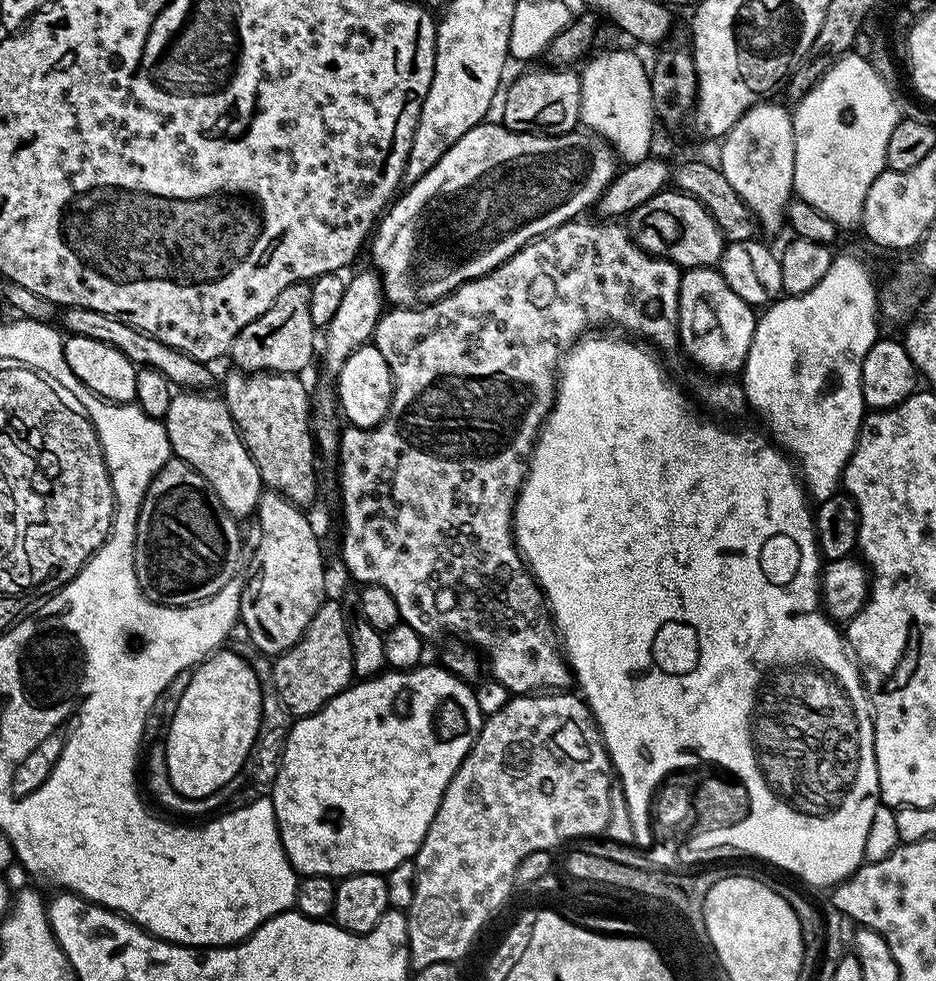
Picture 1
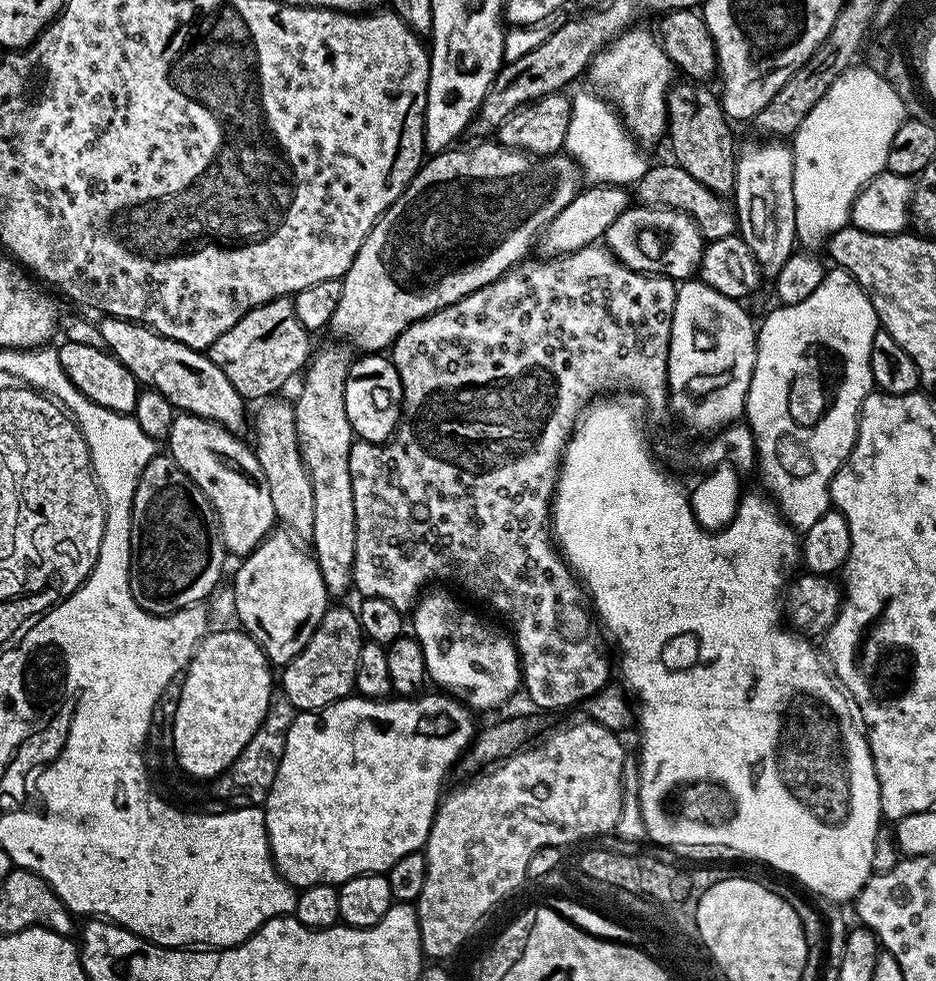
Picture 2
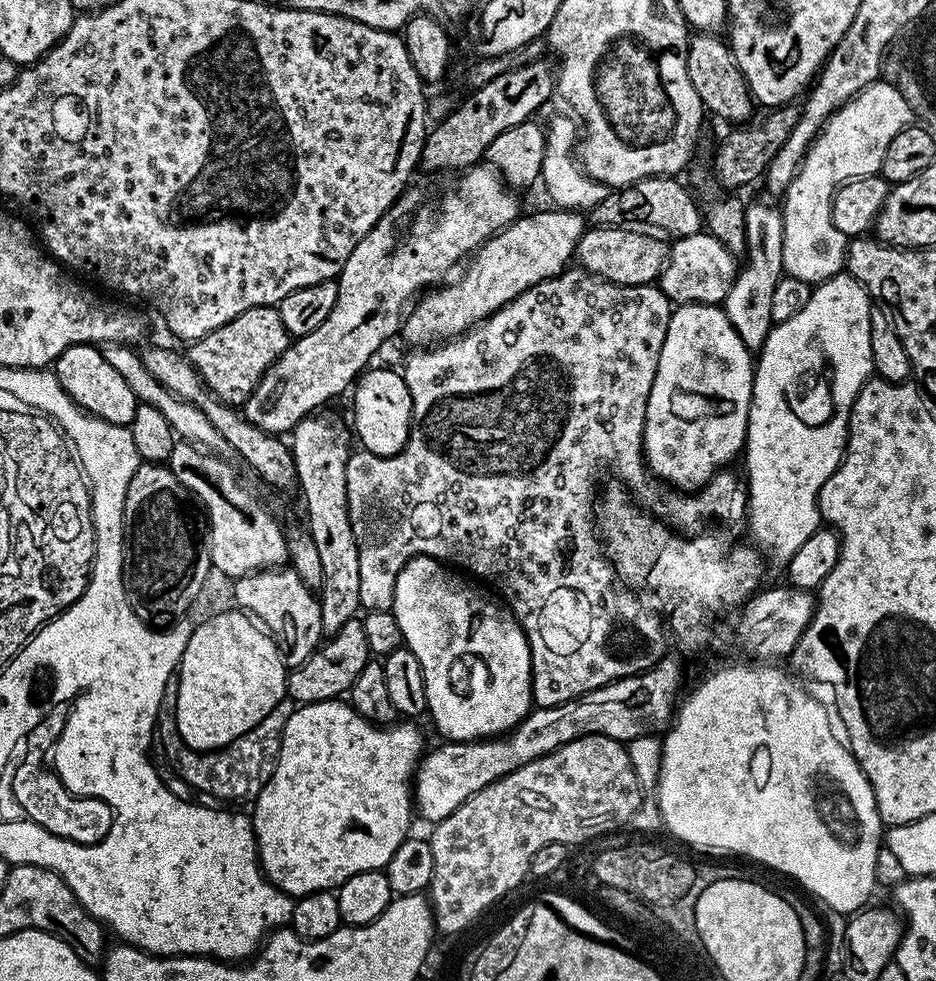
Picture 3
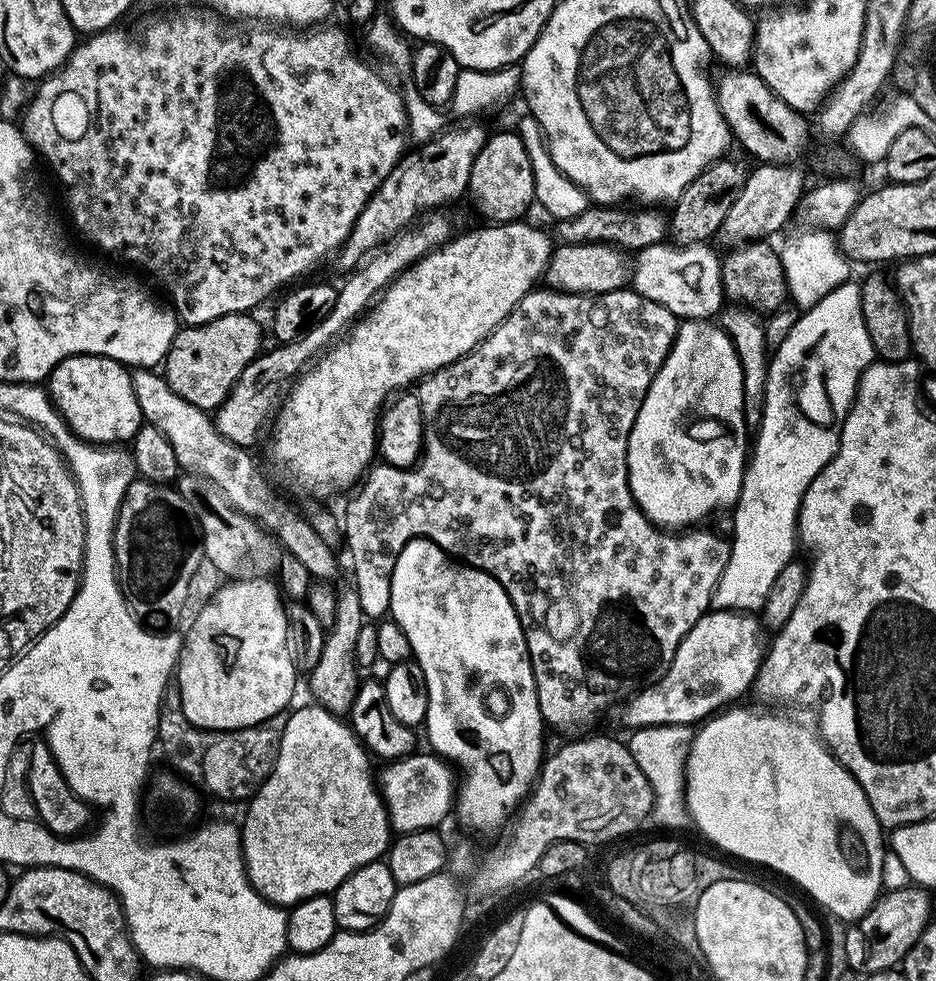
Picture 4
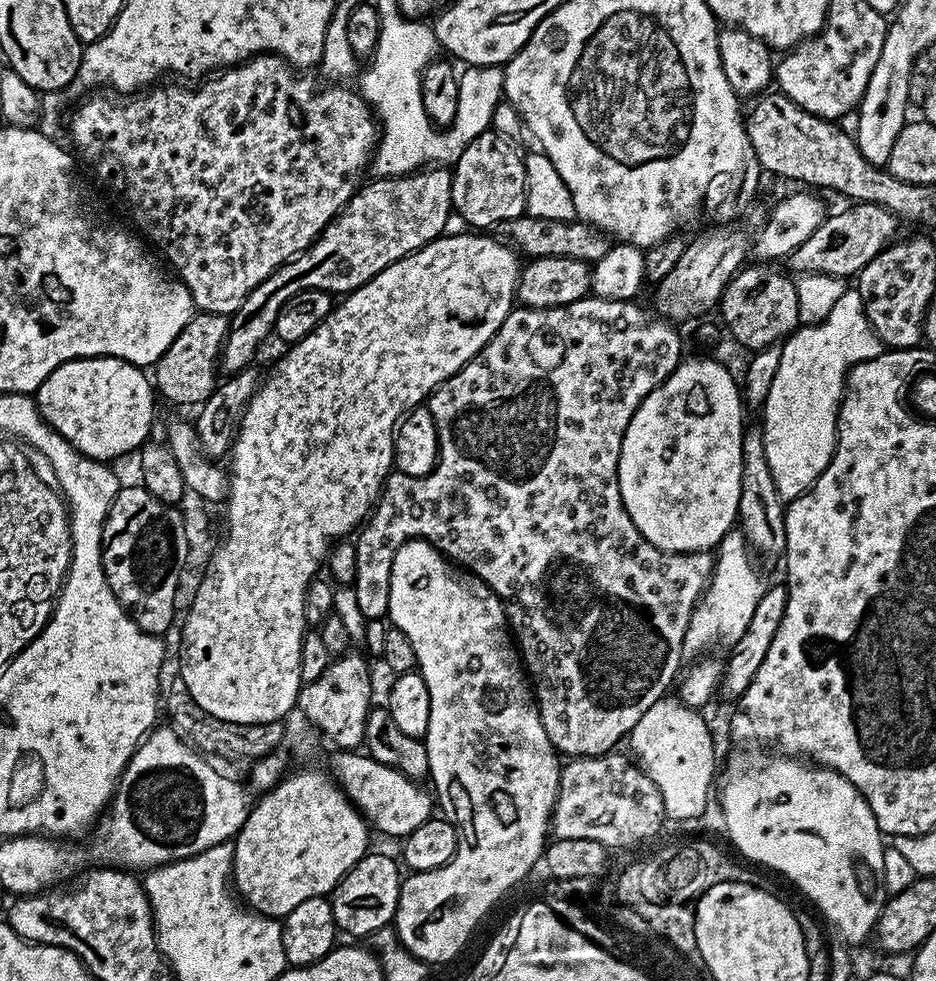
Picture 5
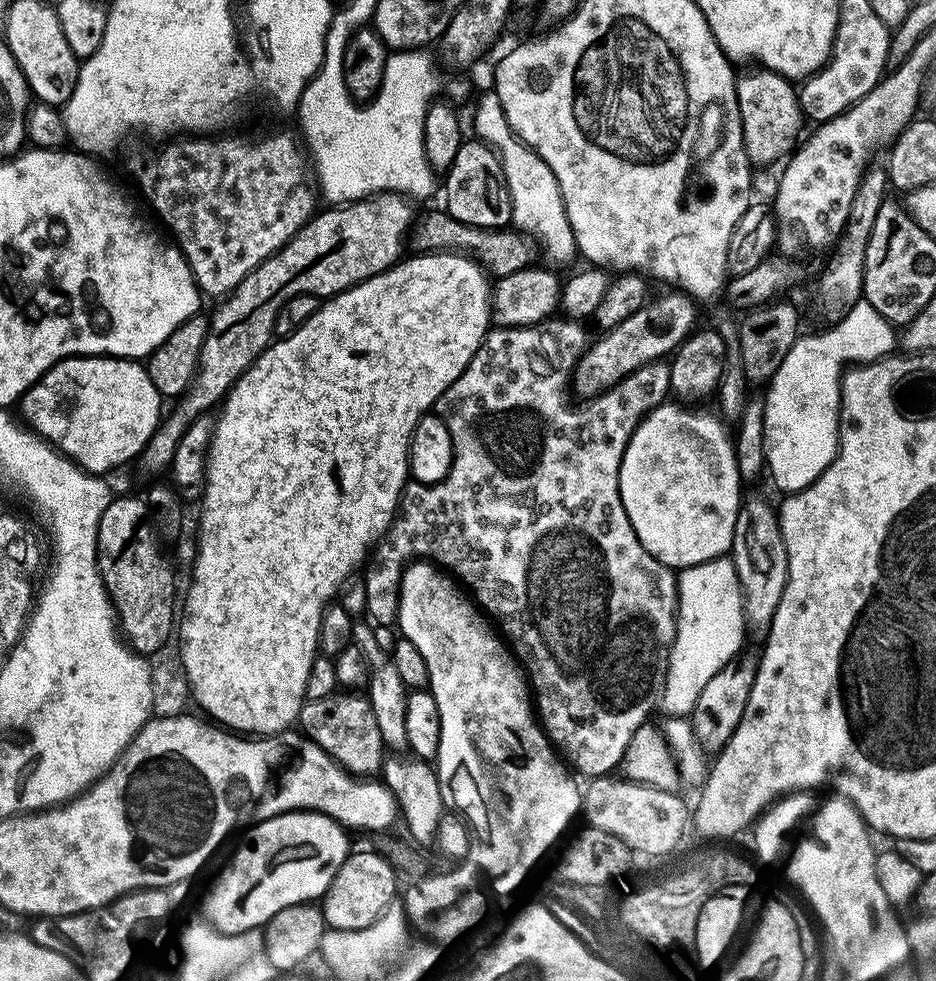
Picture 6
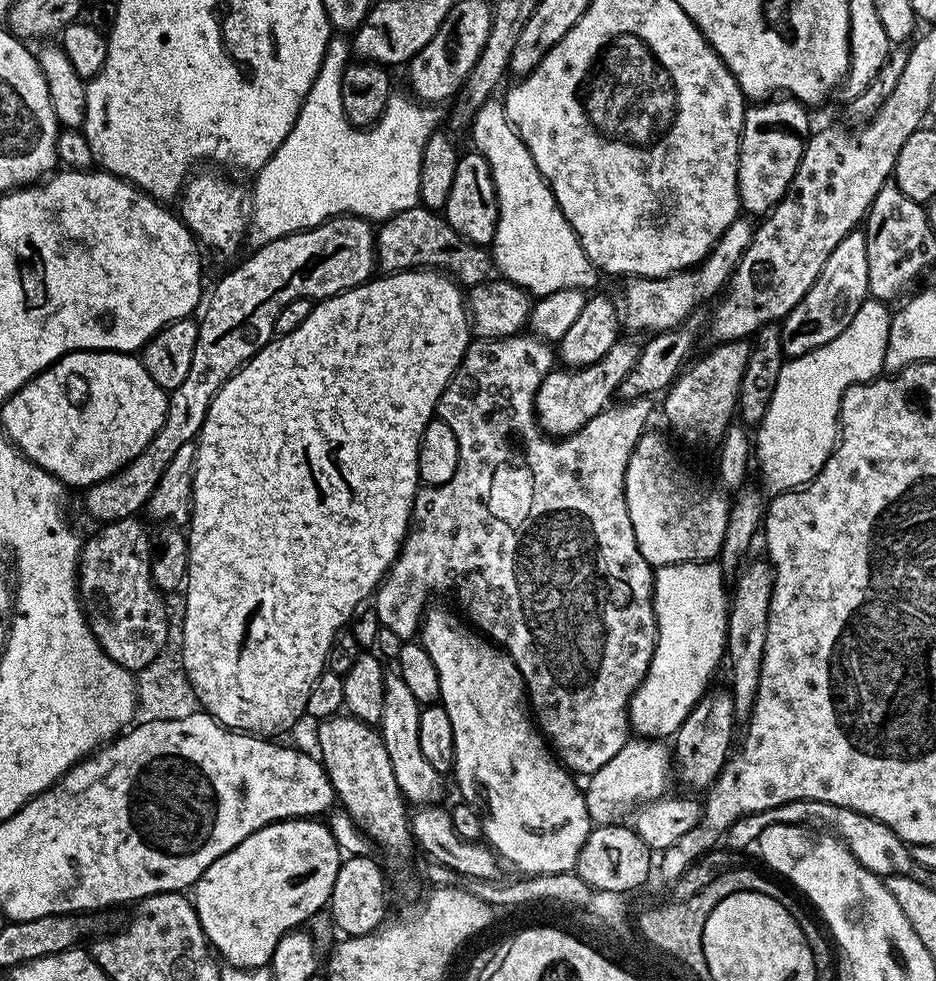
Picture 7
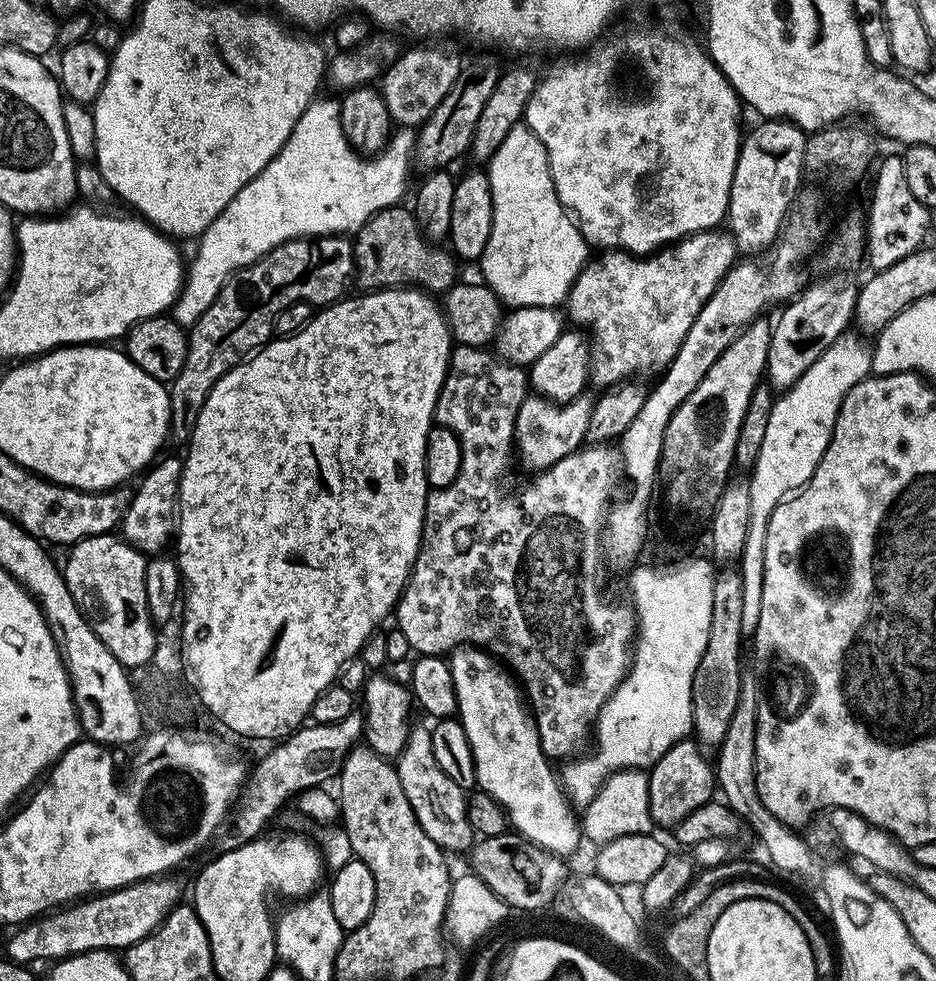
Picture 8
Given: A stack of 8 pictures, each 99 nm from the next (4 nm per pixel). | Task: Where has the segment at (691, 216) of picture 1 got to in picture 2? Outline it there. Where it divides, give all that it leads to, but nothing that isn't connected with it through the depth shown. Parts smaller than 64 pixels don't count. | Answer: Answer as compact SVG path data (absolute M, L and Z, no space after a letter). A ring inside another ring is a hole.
M630 206L612 223L603 243L627 268L649 276L666 276L683 282L697 275L706 241L698 226L684 212L655 206Z

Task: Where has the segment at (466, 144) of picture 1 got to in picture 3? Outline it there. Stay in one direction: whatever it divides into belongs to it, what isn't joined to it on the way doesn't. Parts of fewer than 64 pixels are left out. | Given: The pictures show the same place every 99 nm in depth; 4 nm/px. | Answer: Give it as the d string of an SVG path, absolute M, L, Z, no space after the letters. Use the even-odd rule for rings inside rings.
M473 166L455 174L432 178L429 184L409 187L397 198L396 203L384 213L374 227L354 246L346 266L336 280L338 302L330 310L326 322L310 334L295 337L288 349L262 374L248 400L242 405L245 419L259 430L273 434L291 433L293 426L323 409L327 400L347 393L360 373L373 363L372 355L402 328L406 309L418 294L445 283L448 271L456 263L467 261L484 241L508 228L521 215L520 200L515 191L504 183L499 172L488 166Z

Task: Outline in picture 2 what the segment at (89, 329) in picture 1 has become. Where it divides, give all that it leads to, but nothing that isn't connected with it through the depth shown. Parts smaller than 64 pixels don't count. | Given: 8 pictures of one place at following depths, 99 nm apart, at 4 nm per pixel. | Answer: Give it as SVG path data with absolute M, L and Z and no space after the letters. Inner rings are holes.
M103 317L98 325L106 348L130 370L139 385L160 392L173 409L185 415L204 417L236 435L247 431L248 406L244 397L234 390L226 374L203 351L160 336L147 325L120 317Z

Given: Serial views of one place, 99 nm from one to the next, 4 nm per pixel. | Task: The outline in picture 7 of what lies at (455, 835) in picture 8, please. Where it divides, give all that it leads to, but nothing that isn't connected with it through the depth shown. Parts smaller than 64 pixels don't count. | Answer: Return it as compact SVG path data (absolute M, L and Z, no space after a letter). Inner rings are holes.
M388 670L384 674L384 697L382 698L382 718L378 731L386 746L386 754L390 754L390 766L394 770L394 782L398 782L398 790L414 806L432 806L440 796L441 773L430 766L426 754L422 754L422 746L418 742L418 722L420 721L421 704L414 694L402 682L399 671Z

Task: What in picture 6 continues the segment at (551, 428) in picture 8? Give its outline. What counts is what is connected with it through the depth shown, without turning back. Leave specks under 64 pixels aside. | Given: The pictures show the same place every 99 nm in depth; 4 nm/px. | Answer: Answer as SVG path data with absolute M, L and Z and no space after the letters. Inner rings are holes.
M683 290L668 292L665 296L649 299L637 312L630 314L618 326L607 329L600 341L589 343L588 349L580 356L580 361L572 371L570 388L577 397L591 398L613 388L622 378L646 364L660 362L675 353L680 343L687 340L697 327L697 301Z

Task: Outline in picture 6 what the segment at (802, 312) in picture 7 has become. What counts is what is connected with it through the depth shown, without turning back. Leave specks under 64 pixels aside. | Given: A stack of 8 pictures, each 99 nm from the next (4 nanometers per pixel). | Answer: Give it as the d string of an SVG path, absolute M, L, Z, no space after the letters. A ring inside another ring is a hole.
M871 165L860 180L858 192L854 196L853 202L851 202L847 226L838 240L841 253L827 268L818 284L820 312L828 319L828 322L843 319L845 313L862 298L866 242L869 240L878 209L886 199L888 185L887 169L883 165Z

